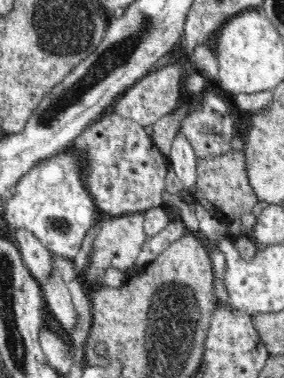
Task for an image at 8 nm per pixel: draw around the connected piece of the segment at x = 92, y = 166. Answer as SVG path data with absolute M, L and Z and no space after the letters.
M115 112L103 113L97 121L87 125L81 135L71 143L66 151L74 151L80 155L83 160L83 182L87 192L91 194L97 210L100 211L103 218L119 218L127 214L144 213L147 209L153 207L163 207L163 189L165 187L165 178L168 172L168 160L157 149L145 131L145 128L133 121L123 117Z

